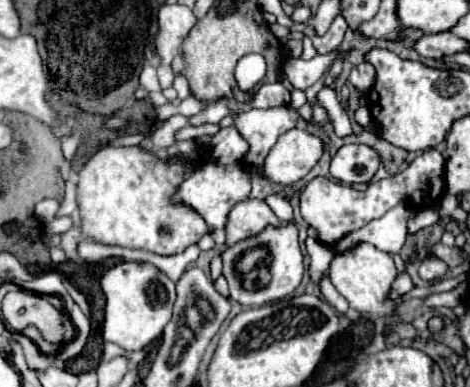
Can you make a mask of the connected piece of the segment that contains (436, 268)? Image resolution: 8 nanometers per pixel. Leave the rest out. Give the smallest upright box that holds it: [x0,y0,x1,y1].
[417,257,447,283]

